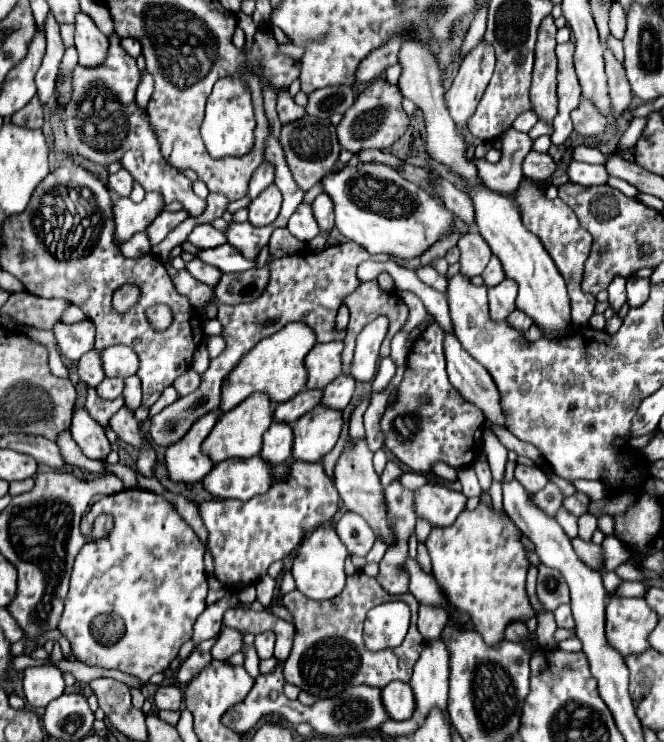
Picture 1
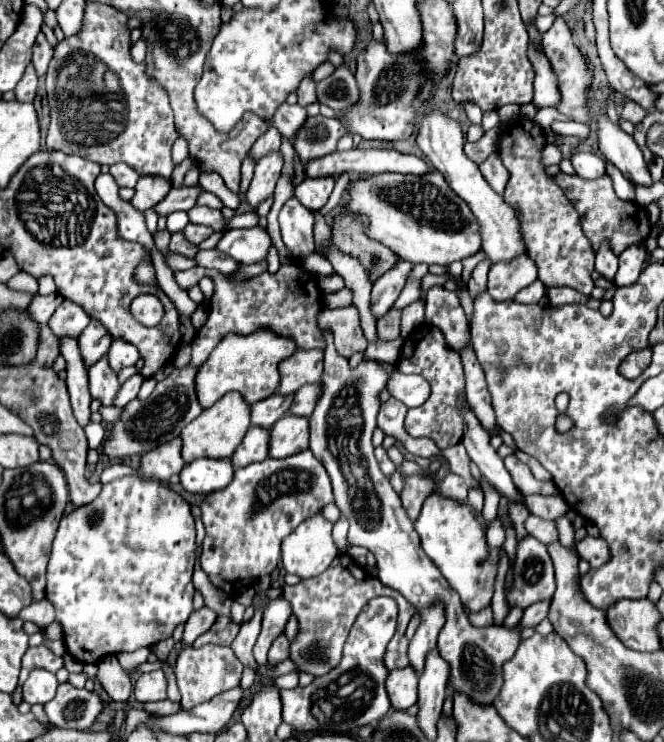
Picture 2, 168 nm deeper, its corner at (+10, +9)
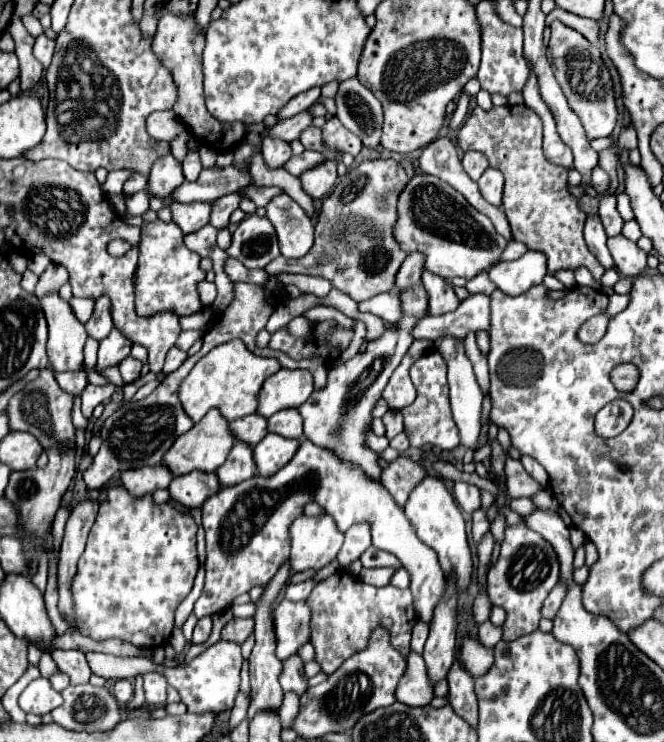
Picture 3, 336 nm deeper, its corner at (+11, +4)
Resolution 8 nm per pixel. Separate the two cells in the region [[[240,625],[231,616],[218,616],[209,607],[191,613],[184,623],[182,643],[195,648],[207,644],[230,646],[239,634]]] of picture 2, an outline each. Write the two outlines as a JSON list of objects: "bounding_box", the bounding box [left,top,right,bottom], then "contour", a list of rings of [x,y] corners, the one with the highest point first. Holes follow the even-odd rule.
[{"bounding_box":[182,607,217,646],"contour":[[[202,607],[201,610],[191,613],[189,619],[184,623],[182,643],[185,646],[192,646],[193,642],[196,641],[199,636],[211,629],[211,626],[213,626],[215,620],[217,620],[217,616],[217,613],[209,609],[209,607]]]},{"bounding_box":[192,616,240,648],"contour":[[[217,616],[217,620],[215,620],[215,624],[211,626],[211,629],[199,636],[193,642],[192,647],[200,648],[207,644],[230,646],[239,634],[239,630],[240,625],[232,621],[231,616]]]}]

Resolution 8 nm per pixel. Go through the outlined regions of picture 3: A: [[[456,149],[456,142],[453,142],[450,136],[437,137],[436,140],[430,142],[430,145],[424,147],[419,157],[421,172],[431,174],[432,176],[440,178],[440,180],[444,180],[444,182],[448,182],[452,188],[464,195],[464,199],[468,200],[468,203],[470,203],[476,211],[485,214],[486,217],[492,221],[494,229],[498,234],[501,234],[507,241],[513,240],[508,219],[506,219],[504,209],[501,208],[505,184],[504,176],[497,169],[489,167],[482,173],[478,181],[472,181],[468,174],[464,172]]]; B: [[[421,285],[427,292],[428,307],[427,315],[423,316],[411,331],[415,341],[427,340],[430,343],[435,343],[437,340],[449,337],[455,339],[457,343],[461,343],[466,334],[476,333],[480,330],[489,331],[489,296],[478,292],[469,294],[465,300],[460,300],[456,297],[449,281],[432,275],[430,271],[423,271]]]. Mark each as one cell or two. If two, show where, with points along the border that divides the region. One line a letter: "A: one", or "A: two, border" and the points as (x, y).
A: two, border (477, 181), (481, 195), (493, 205), (500, 207)
B: two, border (461, 300), (454, 311), (436, 316), (427, 315)

